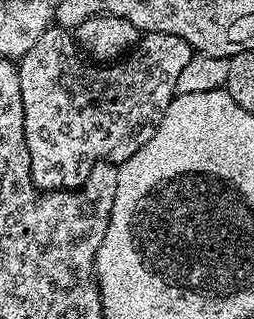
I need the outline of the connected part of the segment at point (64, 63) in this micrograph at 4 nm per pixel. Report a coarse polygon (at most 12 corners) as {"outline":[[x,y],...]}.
{"outline":[[50,26],[17,64],[39,191],[154,136],[192,48],[103,65]]}

